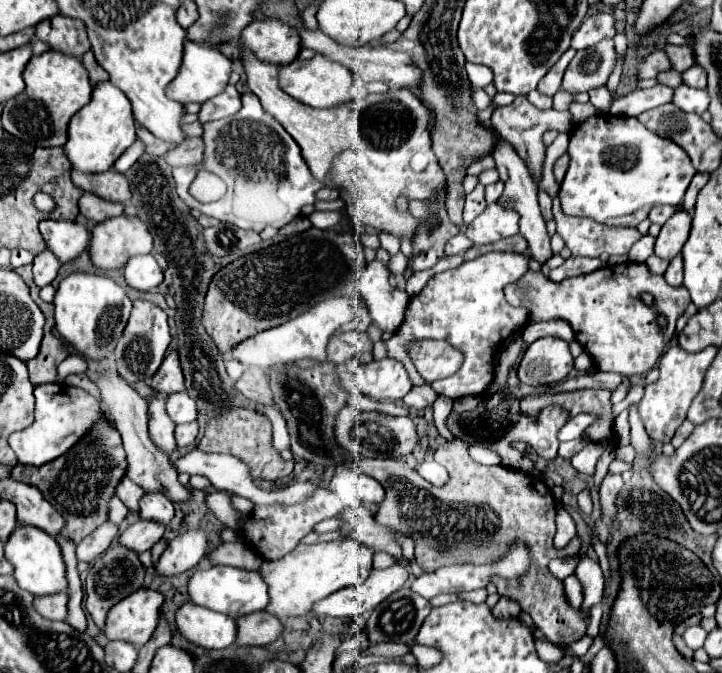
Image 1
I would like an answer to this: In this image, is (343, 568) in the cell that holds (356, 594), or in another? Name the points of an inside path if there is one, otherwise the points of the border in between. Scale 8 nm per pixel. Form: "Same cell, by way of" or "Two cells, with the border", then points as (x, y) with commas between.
Two cells, with the border (313, 607), (316, 602), (328, 597), (331, 593), (335, 593), (335, 591), (339, 591), (339, 589), (363, 583), (374, 568)

